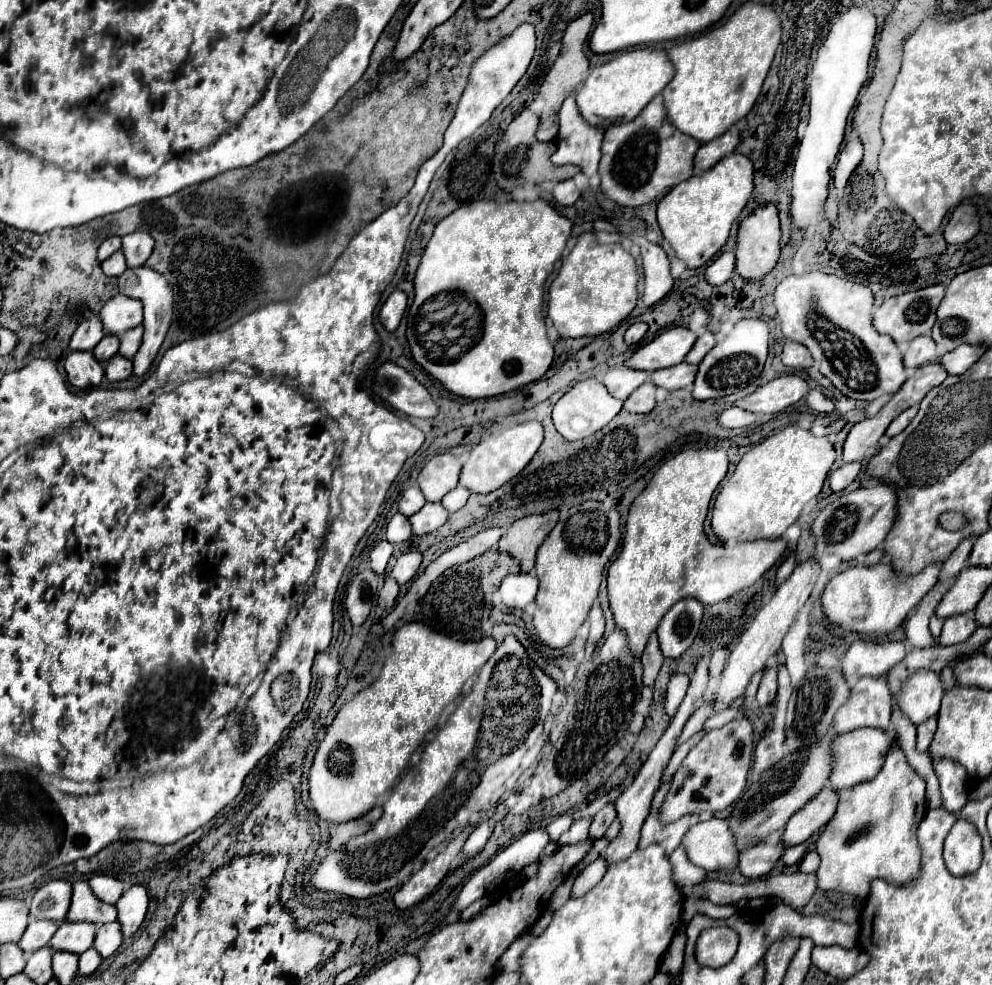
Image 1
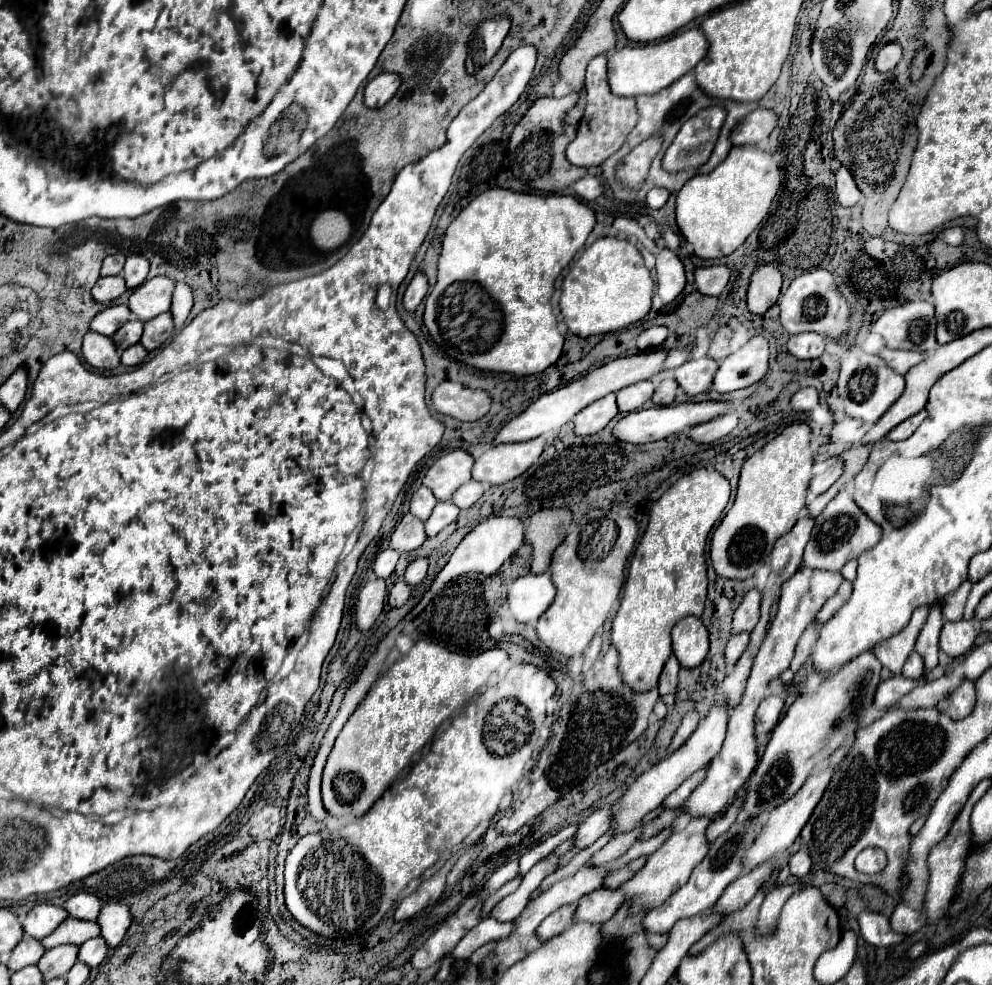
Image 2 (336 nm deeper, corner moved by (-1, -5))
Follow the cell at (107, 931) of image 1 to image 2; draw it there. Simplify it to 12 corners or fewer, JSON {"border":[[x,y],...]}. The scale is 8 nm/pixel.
{"border":[[102,937],[80,945],[78,959],[98,967],[108,957]]}

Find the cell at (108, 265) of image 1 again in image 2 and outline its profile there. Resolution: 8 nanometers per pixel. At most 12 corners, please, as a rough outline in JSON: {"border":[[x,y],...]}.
{"border":[[122,275],[100,277],[92,297],[100,303],[118,299],[126,291]]}

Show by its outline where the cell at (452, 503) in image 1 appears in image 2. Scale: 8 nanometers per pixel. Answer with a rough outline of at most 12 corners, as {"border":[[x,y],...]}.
{"border":[[478,481],[464,483],[454,493],[452,503],[468,509],[482,497]]}

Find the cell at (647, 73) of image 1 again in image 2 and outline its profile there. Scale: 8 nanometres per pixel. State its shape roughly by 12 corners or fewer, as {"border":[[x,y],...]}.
{"border":[[700,29],[608,57],[614,95],[654,95],[706,55]]}

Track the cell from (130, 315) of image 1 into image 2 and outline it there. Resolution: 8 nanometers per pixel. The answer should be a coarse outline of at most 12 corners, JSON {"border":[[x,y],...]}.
{"border":[[154,277],[128,299],[134,319],[170,309],[174,281]]}

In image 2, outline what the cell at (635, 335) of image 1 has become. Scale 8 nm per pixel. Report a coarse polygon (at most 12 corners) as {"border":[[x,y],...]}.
{"border":[[650,327],[638,335],[640,351],[662,347],[666,327]]}

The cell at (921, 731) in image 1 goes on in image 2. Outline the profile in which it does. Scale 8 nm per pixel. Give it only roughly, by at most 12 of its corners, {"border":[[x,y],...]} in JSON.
{"border":[[974,681],[962,685],[936,707],[950,719],[964,719],[976,703]]}

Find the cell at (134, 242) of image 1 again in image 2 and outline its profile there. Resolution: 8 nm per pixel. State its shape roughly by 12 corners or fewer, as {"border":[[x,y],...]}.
{"border":[[132,255],[124,263],[124,281],[136,289],[148,275],[148,259]]}

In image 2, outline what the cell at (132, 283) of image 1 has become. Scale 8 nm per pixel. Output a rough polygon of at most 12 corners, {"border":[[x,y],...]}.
{"border":[[176,281],[170,315],[180,329],[192,309],[192,289]]}

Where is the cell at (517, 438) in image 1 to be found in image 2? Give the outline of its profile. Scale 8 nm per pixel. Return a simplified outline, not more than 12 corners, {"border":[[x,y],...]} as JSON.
{"border":[[544,437],[488,447],[472,479],[502,485],[522,475]]}

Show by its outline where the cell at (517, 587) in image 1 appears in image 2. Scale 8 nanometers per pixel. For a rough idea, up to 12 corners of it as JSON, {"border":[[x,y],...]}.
{"border":[[550,573],[524,575],[508,585],[510,613],[536,623],[554,601]]}

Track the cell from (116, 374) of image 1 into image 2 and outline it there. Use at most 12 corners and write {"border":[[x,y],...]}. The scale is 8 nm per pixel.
{"border":[[140,343],[128,347],[120,355],[120,363],[136,367],[146,359],[146,351]]}

